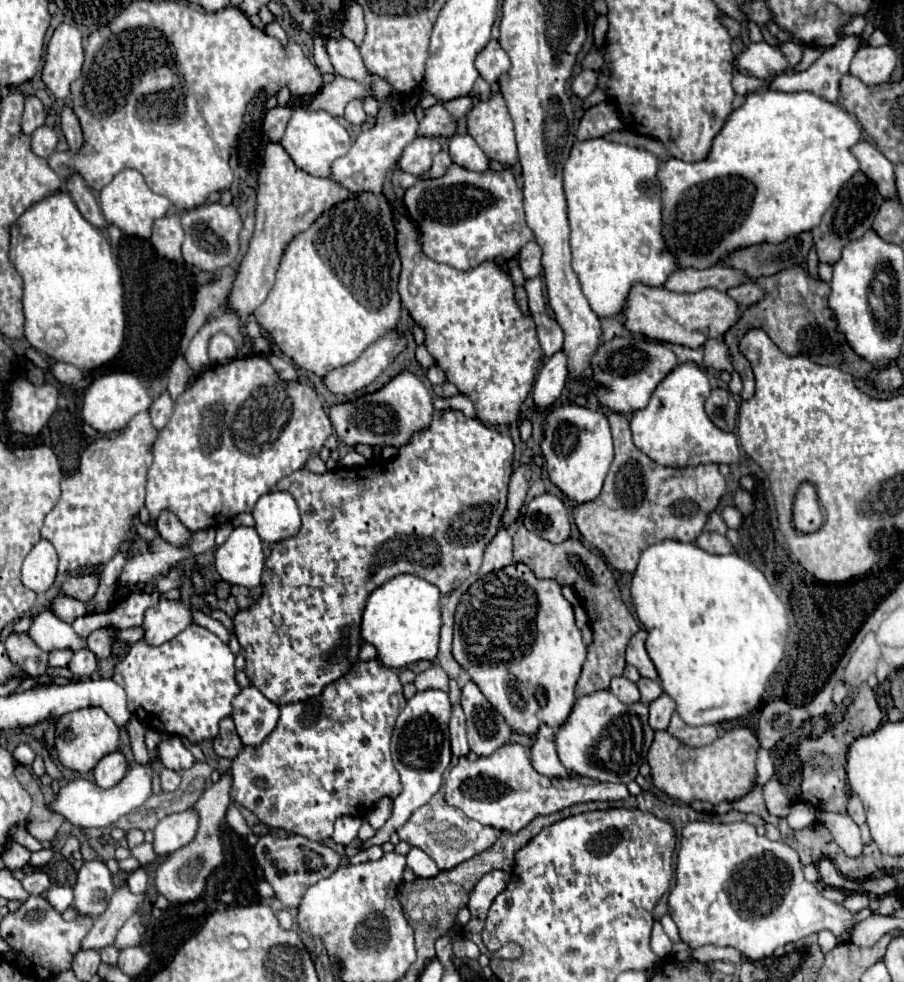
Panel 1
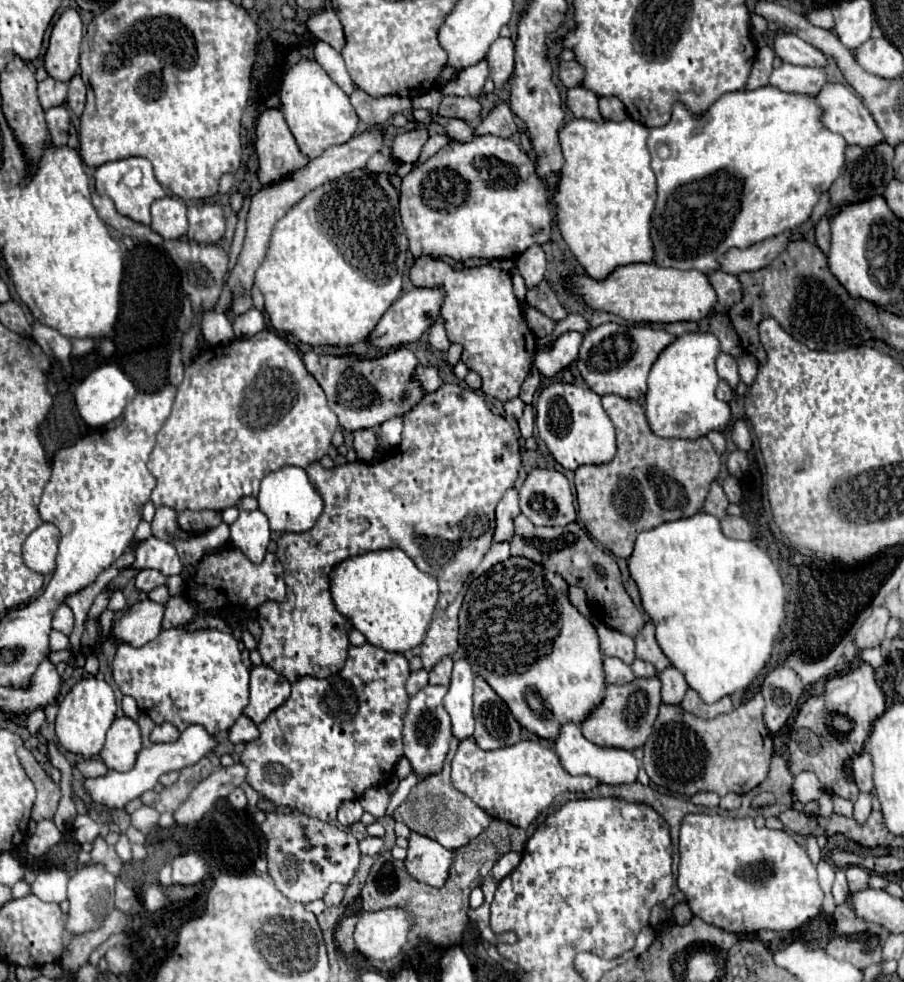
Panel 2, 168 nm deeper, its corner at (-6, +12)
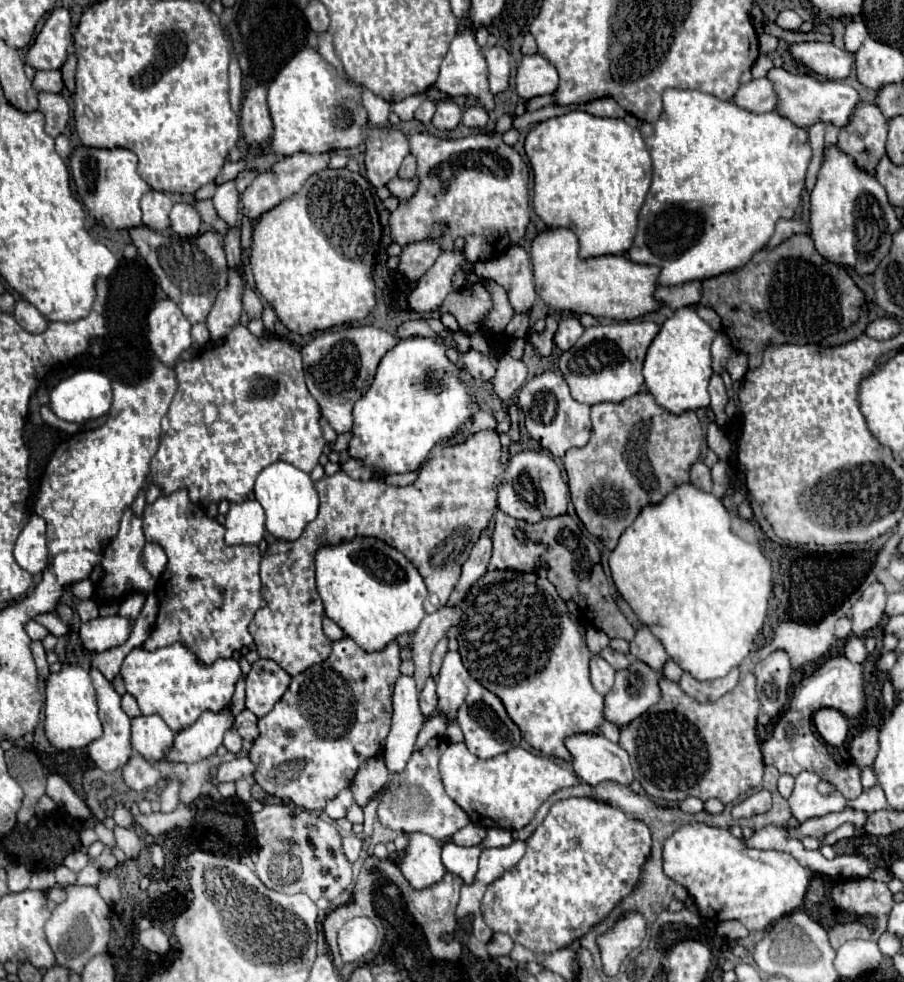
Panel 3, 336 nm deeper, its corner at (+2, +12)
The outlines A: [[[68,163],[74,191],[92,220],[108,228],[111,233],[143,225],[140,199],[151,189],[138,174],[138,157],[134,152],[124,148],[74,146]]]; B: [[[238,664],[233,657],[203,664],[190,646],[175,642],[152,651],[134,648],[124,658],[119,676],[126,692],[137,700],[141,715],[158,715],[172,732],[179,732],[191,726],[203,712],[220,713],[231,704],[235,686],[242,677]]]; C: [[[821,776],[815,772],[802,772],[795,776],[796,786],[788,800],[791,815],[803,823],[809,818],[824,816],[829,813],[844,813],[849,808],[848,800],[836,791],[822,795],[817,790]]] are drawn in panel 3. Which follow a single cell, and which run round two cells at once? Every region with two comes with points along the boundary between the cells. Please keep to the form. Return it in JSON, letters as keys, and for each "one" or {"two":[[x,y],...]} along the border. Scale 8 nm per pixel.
{"A":"one","B":"one","C":"one"}

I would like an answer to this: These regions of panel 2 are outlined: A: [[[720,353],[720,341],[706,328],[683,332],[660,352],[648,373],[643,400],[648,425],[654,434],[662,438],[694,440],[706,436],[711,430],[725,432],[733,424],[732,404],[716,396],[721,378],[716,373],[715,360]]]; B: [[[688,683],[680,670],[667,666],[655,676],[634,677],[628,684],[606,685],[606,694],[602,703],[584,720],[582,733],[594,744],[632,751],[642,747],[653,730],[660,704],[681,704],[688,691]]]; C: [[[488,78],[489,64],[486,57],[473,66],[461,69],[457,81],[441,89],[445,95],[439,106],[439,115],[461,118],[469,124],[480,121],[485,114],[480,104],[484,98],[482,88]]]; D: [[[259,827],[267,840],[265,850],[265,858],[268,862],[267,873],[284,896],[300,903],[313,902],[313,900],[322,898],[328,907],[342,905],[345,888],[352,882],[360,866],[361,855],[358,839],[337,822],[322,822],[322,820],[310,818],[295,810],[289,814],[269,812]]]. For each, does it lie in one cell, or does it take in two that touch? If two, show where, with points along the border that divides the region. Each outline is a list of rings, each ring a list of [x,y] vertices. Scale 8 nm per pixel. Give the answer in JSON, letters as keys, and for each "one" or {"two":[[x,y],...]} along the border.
{"A":"one","B":{"two":[[657,675],[660,689],[662,702]]},"C":{"two":[[445,95],[471,95],[481,98]]},"D":{"two":[[344,888],[339,883],[334,882],[322,896],[323,898]]}}

